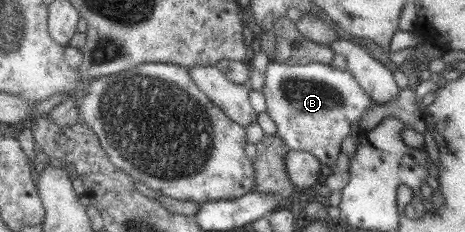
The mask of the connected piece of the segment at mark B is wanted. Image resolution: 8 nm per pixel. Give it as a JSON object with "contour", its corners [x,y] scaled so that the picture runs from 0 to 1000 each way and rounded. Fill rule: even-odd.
{"contour":[[[587,259],[578,263],[568,332],[570,362],[561,392],[574,457],[572,487],[596,552],[591,586],[609,612],[619,647],[671,664],[686,707],[710,716],[716,733],[733,668],[729,621],[748,586],[755,534],[776,517],[778,483],[794,457],[802,457],[794,409],[781,397],[746,302],[723,302],[708,272],[662,267],[662,276],[630,276],[626,284]]]}

